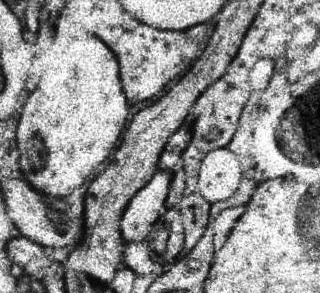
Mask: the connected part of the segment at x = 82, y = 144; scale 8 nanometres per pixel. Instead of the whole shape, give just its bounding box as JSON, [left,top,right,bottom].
[17,35,127,197]

